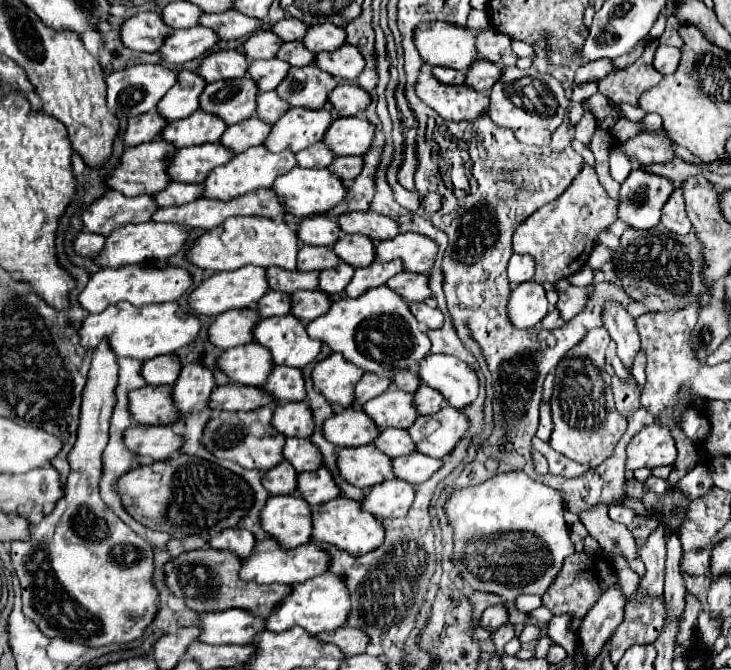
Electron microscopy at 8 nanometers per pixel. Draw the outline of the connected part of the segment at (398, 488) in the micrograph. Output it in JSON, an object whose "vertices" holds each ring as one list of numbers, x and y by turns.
{"vertices":[[387,480,387,484,375,484,365,498,361,508,371,512,375,518,403,518,415,498,415,488,403,480]]}

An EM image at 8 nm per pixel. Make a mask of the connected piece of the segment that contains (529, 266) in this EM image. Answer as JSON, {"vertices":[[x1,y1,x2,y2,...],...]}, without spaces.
{"vertices":[[519,254,511,256,509,266,507,266,507,276,509,276,511,288,515,288,517,284,523,284,523,282,529,282,533,278,533,272,535,272,535,262,531,256,519,256]]}

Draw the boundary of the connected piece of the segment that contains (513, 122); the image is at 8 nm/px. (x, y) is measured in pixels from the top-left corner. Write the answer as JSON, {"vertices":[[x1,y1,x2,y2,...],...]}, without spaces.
{"vertices":[[513,66,513,68,503,68,501,78,497,80,495,88,491,88,487,116,497,126,513,130,519,142,545,146,549,144,551,134,561,124,563,116,569,112,569,106,571,102,567,100,563,86,557,78,553,78,551,74,537,72,535,68,519,70,517,66]]}

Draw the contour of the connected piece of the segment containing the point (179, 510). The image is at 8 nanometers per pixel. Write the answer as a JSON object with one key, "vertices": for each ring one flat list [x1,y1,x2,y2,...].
{"vertices":[[177,454,167,460,159,460,149,466,137,466,119,476,117,480,117,494,121,498,123,508,143,526,159,532,167,532,171,536,209,536,215,534,223,528,235,528,239,520,243,518,243,512,247,512,253,504,253,492,249,484,245,484,239,476,233,472,221,468,219,464,207,462,197,456,187,456,187,454]]}

